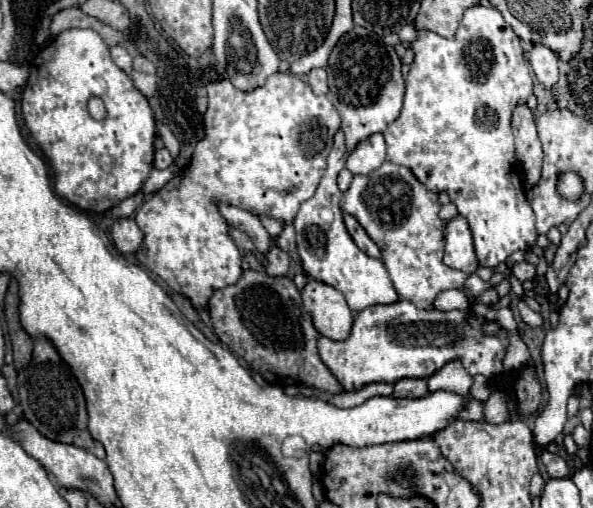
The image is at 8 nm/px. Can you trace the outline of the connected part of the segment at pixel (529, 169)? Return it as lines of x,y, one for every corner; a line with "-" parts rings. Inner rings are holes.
519,105
513,111
511,127
515,135
515,155
523,167
523,181
525,187
531,189
541,179
541,161
543,161
541,141
537,137
533,121
533,111
527,105

